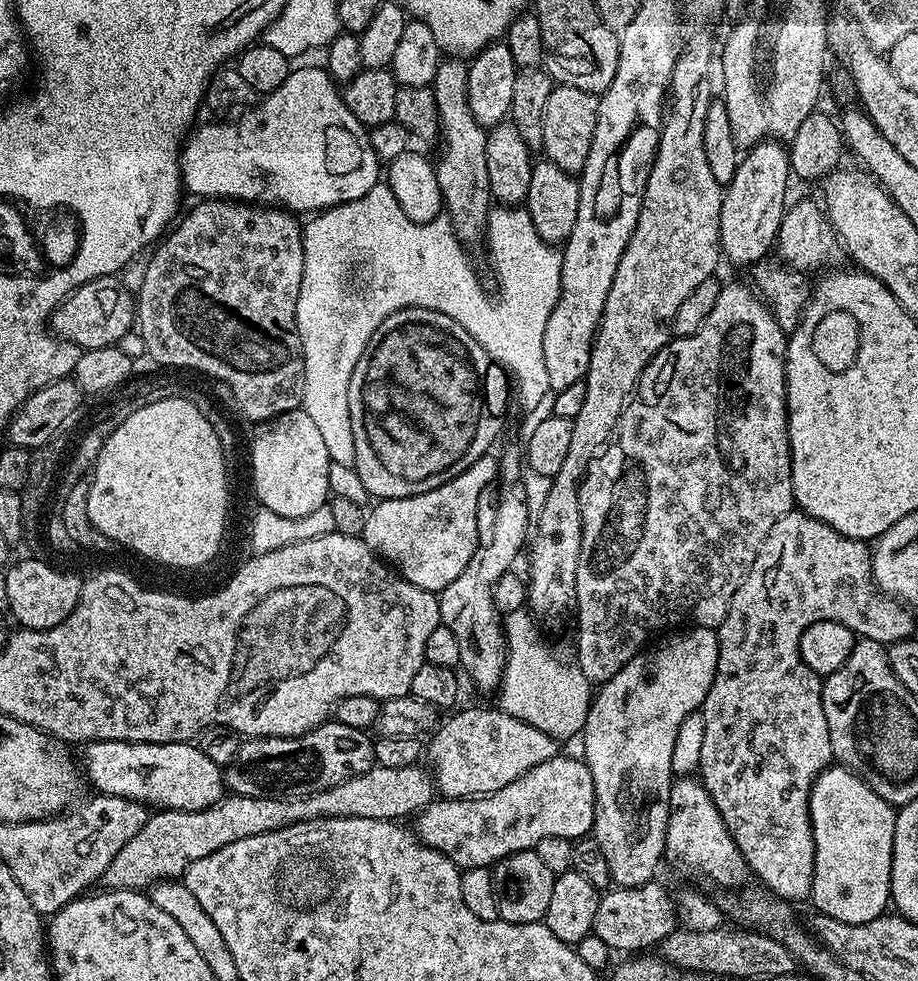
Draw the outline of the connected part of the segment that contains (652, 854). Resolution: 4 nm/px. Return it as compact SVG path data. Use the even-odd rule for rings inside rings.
M685 627L671 633L669 640L645 647L614 678L599 685L588 707L584 723L582 759L594 778L596 821L592 824L594 838L606 854L608 874L613 885L637 888L657 879L656 867L664 860L664 845L668 842L670 790L674 773L671 758L679 727L692 712L700 712L704 699L714 682L718 666L719 635L710 628Z

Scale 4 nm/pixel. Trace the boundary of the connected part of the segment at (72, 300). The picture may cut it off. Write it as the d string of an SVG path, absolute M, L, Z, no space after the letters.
M119 275L114 276L103 276L102 278L94 278L90 282L86 282L82 286L78 286L73 292L70 293L65 300L60 301L60 305L56 307L50 317L50 328L55 335L59 336L61 340L69 340L71 344L76 344L81 350L85 348L110 348L121 343L120 339L127 334L128 331L133 331L134 325L136 324L136 296L127 288L126 285L120 281L121 277Z

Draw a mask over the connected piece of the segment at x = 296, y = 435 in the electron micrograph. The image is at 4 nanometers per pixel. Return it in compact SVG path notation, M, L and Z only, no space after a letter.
M287 412L265 420L252 436L252 488L261 505L283 518L300 519L325 507L332 459L310 414Z

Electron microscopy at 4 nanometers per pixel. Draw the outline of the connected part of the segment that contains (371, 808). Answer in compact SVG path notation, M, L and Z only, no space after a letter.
M374 766L366 770L366 774L358 774L330 790L322 790L318 794L309 796L295 796L289 800L278 798L250 798L249 796L225 795L219 804L210 806L206 810L156 810L149 815L148 820L126 842L126 846L118 852L118 858L104 871L102 884L108 890L148 890L152 885L162 880L175 880L183 877L184 872L198 858L206 858L222 846L230 846L230 842L242 842L242 838L254 838L254 834L270 834L270 830L285 828L288 824L297 824L307 820L321 820L322 818L378 818L379 820L403 821L403 816L415 817L422 809L428 807L437 799L438 789L435 779L427 767L414 766Z

